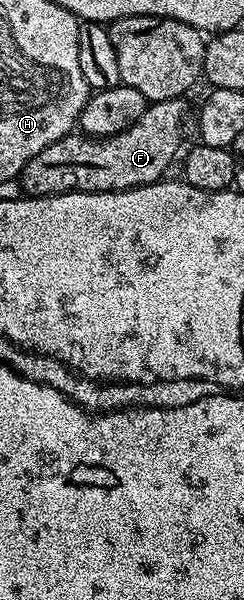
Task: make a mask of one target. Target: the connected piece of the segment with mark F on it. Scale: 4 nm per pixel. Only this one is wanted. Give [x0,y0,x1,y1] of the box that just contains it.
[21,97,185,197]

